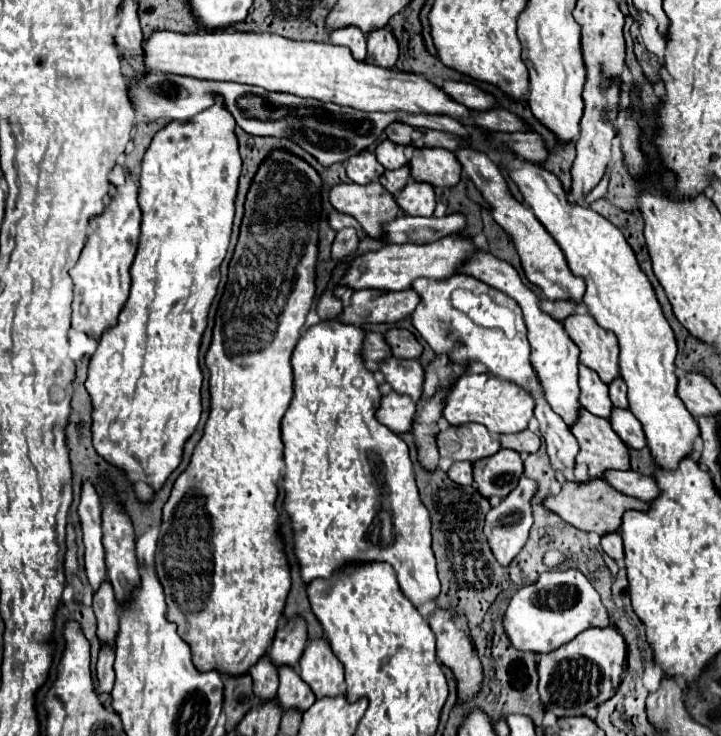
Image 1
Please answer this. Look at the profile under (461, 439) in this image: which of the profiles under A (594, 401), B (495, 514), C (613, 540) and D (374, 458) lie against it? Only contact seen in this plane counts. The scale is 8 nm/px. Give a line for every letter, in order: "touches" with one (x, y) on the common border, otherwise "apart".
A: apart
B: apart
C: apart
D: apart

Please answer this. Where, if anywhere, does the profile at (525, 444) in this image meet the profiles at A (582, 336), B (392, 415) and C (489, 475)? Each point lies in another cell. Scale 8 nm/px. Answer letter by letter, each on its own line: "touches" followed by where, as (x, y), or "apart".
A: apart
B: apart
C: touches (511, 448)

